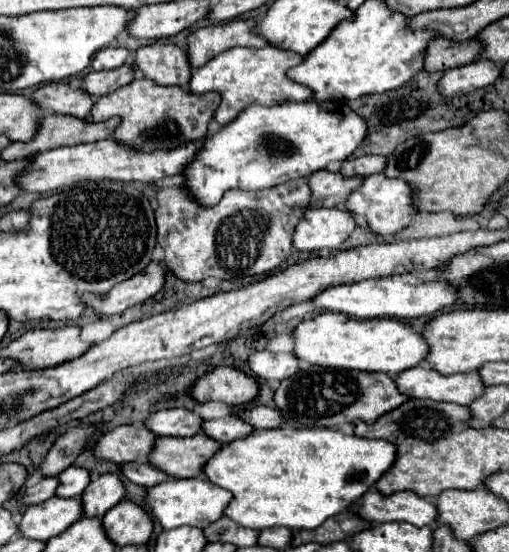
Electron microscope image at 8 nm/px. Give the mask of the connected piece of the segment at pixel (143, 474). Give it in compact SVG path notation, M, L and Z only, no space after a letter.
M146 462L122 464L120 470L122 470L122 474L124 474L130 482L134 482L134 484L138 484L138 486L144 486L144 488L150 488L150 486L154 486L156 482L168 480L168 476L166 476L164 472L152 468L152 466L146 464Z

